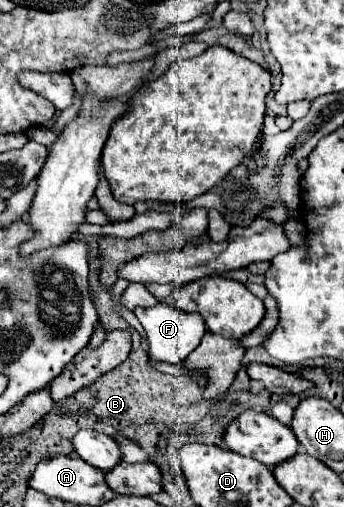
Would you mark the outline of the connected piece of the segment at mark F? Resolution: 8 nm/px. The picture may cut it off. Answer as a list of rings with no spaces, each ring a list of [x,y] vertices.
[[[159,302],[153,308],[135,308],[135,316],[145,328],[149,342],[149,356],[153,360],[163,360],[169,364],[179,364],[181,360],[185,360],[201,344],[201,338],[207,332],[205,322],[203,318],[199,318],[199,314],[185,314],[183,310],[169,306],[165,302]]]

